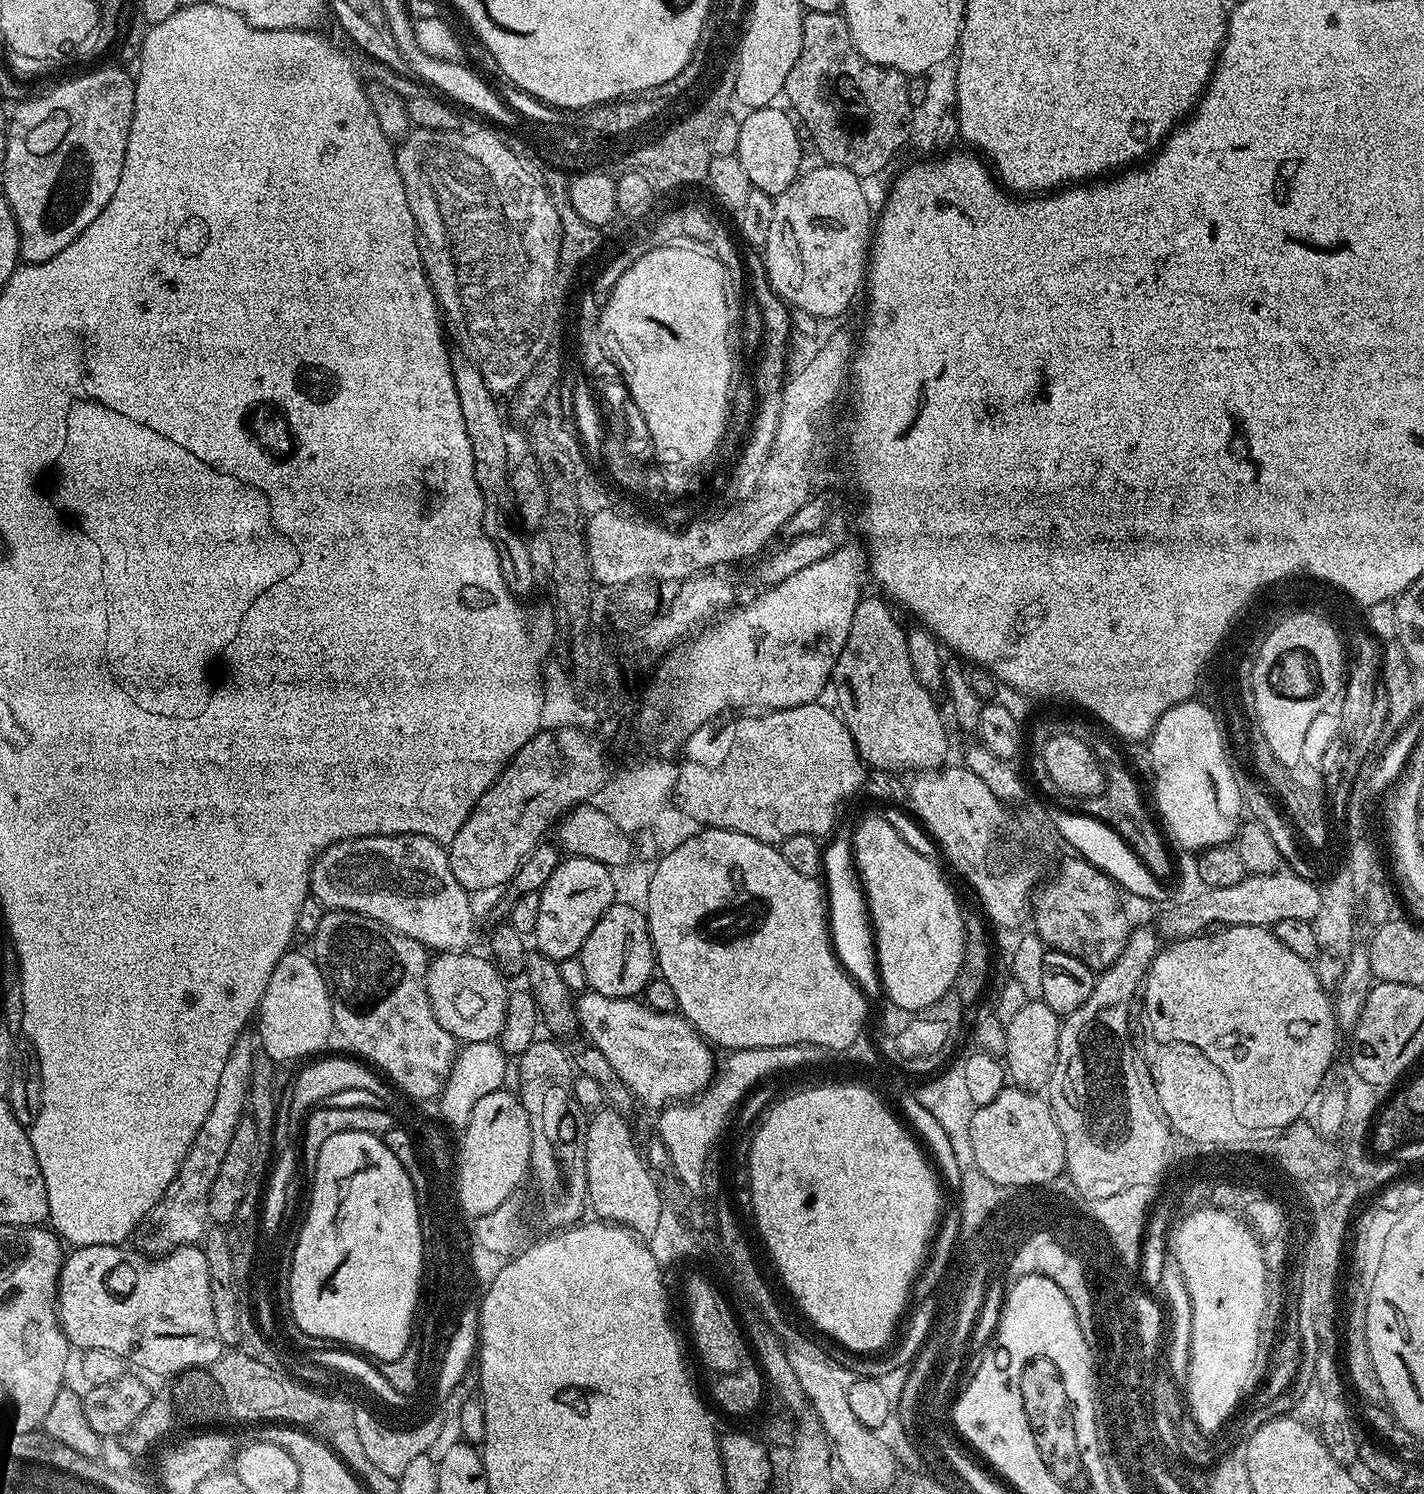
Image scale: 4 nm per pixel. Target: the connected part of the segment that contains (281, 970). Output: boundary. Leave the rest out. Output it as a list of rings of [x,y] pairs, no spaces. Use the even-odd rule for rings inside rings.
[[[299,958],[280,960],[278,966],[274,968],[274,974],[270,974],[270,982],[260,999],[259,1047],[277,1062],[284,1060],[300,1062],[323,1053],[320,1044],[322,1034],[328,1031],[328,1019],[324,1015],[329,1009],[328,1001],[330,998],[326,998],[326,994],[322,991],[319,977],[314,975],[314,970],[310,966],[306,966],[305,960]]]

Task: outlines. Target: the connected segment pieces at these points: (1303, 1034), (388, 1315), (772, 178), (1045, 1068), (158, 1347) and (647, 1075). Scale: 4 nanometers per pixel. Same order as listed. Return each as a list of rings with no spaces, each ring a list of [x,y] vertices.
[[[1258,925],[1224,926],[1219,930],[1209,931],[1207,934],[1199,934],[1169,943],[1164,947],[1157,951],[1142,985],[1144,1012],[1148,1015],[1147,1026],[1154,1026],[1157,1034],[1166,1037],[1167,1040],[1188,1040],[1188,1044],[1200,1044],[1200,1048],[1204,1048],[1204,1052],[1208,1052],[1208,1056],[1212,1056],[1212,1060],[1217,1060],[1220,1063],[1220,1068],[1224,1068],[1224,1072],[1228,1072],[1228,1080],[1232,1080],[1235,1114],[1244,1121],[1244,1124],[1255,1125],[1265,1133],[1272,1128],[1283,1130],[1295,1125],[1303,1117],[1300,1115],[1303,1114],[1304,1107],[1311,1102],[1312,1095],[1319,1090],[1324,1075],[1331,1070],[1332,1059],[1336,1056],[1336,1032],[1338,1033],[1336,1012],[1329,993],[1318,982],[1315,967],[1309,961],[1298,958],[1298,954],[1286,950],[1286,946],[1282,946],[1282,942],[1278,942],[1276,935],[1267,927]]]
[[[343,1132],[342,1134],[333,1134],[323,1144],[322,1150],[318,1150],[318,1162],[315,1168],[311,1169],[310,1176],[312,1176],[312,1197],[308,1200],[308,1213],[304,1216],[304,1225],[300,1228],[300,1236],[295,1237],[296,1248],[293,1250],[289,1278],[293,1320],[297,1327],[306,1334],[335,1342],[340,1346],[347,1346],[373,1361],[397,1360],[404,1352],[409,1351],[408,1339],[412,1336],[412,1319],[416,1316],[416,1303],[421,1303],[422,1300],[422,1281],[425,1279],[425,1274],[420,1270],[421,1265],[426,1261],[423,1246],[425,1230],[420,1226],[419,1202],[416,1201],[415,1186],[411,1182],[410,1174],[406,1174],[402,1162],[398,1162],[398,1158],[394,1158],[394,1154],[390,1154],[390,1150],[376,1132]]]
[[[780,106],[758,108],[745,115],[738,134],[738,158],[753,189],[758,189],[773,198],[780,196],[782,190],[786,190],[786,186],[793,184],[802,171],[801,133],[798,131],[797,121],[787,111],[785,112]]]
[[[1039,998],[1029,999],[1028,1004],[1014,1014],[1014,1018],[1006,1021],[1006,1050],[1002,1063],[1007,1079],[1015,1087],[1034,1093],[1047,1089],[1058,1054],[1061,1023],[1061,1017],[1056,1016],[1054,1010],[1050,1010],[1050,1006],[1046,1006]]]
[[[118,1244],[86,1246],[85,1248],[73,1247],[71,1251],[65,1255],[64,1265],[60,1268],[60,1282],[56,1285],[56,1316],[60,1320],[60,1329],[64,1331],[64,1336],[73,1349],[110,1350],[110,1354],[118,1354],[129,1365],[137,1364],[138,1367],[145,1368],[146,1371],[153,1372],[156,1376],[166,1376],[166,1378],[175,1377],[189,1368],[207,1369],[209,1366],[215,1365],[217,1358],[225,1351],[226,1344],[220,1340],[218,1326],[214,1326],[210,1270],[203,1247],[185,1244],[184,1247],[175,1248],[174,1251],[167,1252],[166,1255],[159,1258],[149,1258],[137,1251],[135,1247]]]
[[[585,990],[575,997],[576,1023],[588,1035],[588,1040],[600,1051],[600,1056],[612,1067],[612,1072],[641,1100],[655,1110],[677,1102],[687,1102],[700,1095],[712,1083],[718,1071],[717,1053],[700,1031],[683,1015],[676,1012],[655,1012],[636,998],[610,998]]]

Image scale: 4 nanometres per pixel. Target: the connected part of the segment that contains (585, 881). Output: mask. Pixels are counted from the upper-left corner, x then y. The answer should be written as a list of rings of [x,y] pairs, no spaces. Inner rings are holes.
[[[585,856],[561,859],[544,887],[540,889],[538,922],[534,933],[535,951],[548,960],[562,961],[579,957],[590,930],[611,904],[617,903],[613,869]]]

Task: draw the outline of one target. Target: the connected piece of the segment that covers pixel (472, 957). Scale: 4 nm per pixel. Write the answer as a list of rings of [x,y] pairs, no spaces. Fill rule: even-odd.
[[[439,953],[431,959],[427,974],[427,994],[438,1024],[464,1044],[495,1041],[501,1035],[510,993],[506,988],[507,981],[495,963],[474,953]]]

